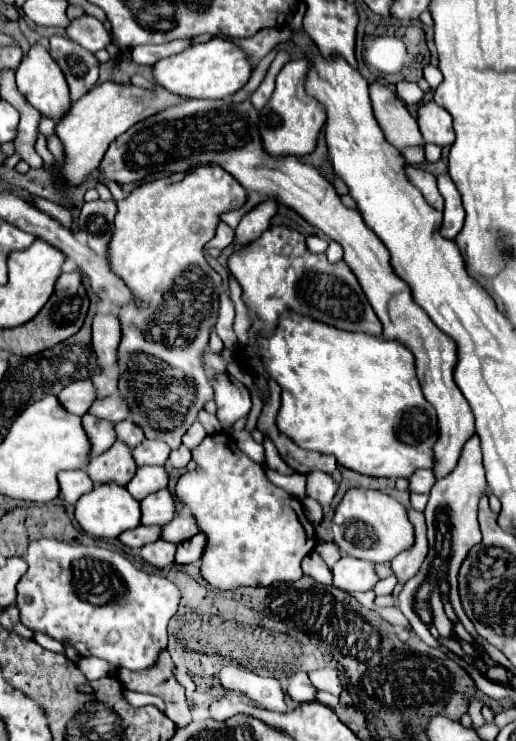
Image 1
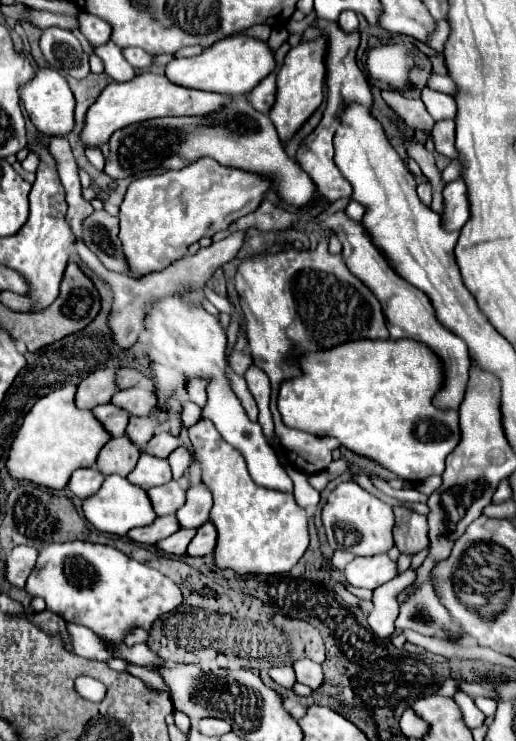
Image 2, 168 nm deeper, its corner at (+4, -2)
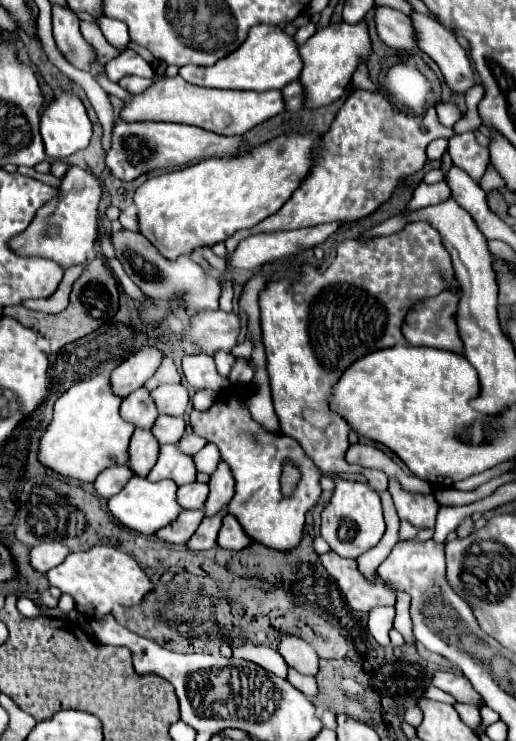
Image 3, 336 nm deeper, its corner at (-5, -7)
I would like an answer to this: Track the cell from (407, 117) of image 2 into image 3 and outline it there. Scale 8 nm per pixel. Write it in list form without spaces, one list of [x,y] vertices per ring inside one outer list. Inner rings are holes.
[[[354,89],[338,111],[330,131],[322,137],[324,149],[318,151],[318,159],[314,163],[316,167],[306,177],[308,181],[300,185],[300,189],[280,211],[266,217],[252,229],[236,231],[232,237],[228,237],[228,253],[232,253],[242,239],[256,233],[302,229],[332,221],[342,223],[342,219],[344,223],[346,219],[352,223],[374,213],[390,199],[404,177],[418,173],[426,165],[426,147],[430,141],[438,137],[450,139],[454,135],[453,129],[444,129],[438,123],[434,107],[428,109],[426,117],[406,116],[406,123],[402,123],[402,113],[396,113],[388,99],[378,93]]]

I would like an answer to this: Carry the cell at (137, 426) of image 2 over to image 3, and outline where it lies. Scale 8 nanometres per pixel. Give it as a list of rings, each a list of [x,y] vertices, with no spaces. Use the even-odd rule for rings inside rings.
[[[160,415],[156,419],[156,425],[152,427],[152,433],[160,441],[160,445],[164,445],[164,443],[178,443],[180,437],[186,433],[186,421],[184,421],[184,417]]]

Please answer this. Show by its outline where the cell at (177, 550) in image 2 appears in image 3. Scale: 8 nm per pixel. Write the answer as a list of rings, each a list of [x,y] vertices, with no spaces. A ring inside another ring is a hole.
[[[228,509],[220,511],[218,515],[212,515],[212,517],[204,517],[204,521],[200,523],[200,527],[196,529],[196,533],[192,535],[192,539],[188,541],[188,547],[192,551],[208,551],[216,545],[216,537],[218,537],[218,531],[222,527],[222,519],[224,515],[228,513]]]

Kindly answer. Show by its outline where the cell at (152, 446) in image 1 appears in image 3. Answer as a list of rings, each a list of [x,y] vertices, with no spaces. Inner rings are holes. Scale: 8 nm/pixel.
[[[186,433],[182,439],[180,439],[180,449],[184,451],[184,453],[188,453],[188,455],[194,455],[194,453],[198,453],[204,445],[206,445],[206,441],[204,441],[204,437],[196,437],[196,433]]]

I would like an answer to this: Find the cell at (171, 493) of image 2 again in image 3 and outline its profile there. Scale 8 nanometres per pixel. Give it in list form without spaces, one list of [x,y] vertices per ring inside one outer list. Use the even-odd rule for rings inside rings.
[[[188,483],[178,487],[178,503],[184,509],[204,509],[204,501],[208,499],[208,483]]]

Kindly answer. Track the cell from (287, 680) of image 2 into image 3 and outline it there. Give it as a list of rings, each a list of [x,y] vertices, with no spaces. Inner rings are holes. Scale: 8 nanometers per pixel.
[[[246,639],[242,645],[232,645],[232,655],[240,657],[240,659],[254,661],[260,667],[264,667],[264,669],[268,669],[268,671],[272,671],[272,673],[276,673],[280,677],[286,677],[286,661],[284,661],[284,657],[278,651],[274,651],[274,649],[270,649],[270,647],[262,645],[262,643]]]

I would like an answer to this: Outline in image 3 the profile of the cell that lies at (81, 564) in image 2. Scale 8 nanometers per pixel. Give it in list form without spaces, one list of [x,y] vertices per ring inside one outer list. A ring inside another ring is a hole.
[[[96,545],[82,553],[70,553],[60,565],[48,571],[48,581],[50,585],[56,585],[62,593],[70,593],[74,597],[76,607],[86,617],[110,613],[114,605],[138,605],[142,597],[154,589],[146,573],[130,555],[104,545]]]

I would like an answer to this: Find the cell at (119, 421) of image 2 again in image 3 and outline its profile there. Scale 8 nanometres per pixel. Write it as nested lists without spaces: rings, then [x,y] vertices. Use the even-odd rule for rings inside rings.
[[[146,387],[136,389],[134,393],[130,393],[124,403],[122,403],[122,417],[130,423],[134,423],[136,427],[144,427],[144,429],[152,429],[156,417],[160,415],[160,411],[156,409],[156,403],[152,401],[152,395]]]

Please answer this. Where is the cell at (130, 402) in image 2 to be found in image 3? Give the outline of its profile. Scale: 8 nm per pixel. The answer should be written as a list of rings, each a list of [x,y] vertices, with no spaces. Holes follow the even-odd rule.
[[[160,385],[152,391],[152,397],[160,413],[166,415],[184,415],[192,405],[190,389],[184,385]]]

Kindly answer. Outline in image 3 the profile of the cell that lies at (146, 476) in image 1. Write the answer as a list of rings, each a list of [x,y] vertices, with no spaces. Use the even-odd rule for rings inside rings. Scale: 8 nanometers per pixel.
[[[168,443],[160,447],[160,457],[152,471],[148,473],[150,481],[162,481],[172,479],[178,485],[192,483],[196,479],[196,465],[192,455],[180,453],[178,443]]]

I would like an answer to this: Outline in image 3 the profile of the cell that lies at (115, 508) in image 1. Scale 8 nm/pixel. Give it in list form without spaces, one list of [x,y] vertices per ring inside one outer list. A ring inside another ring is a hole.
[[[132,477],[128,481],[128,485],[116,497],[108,499],[108,511],[124,527],[134,529],[134,531],[144,533],[144,535],[152,535],[158,529],[162,529],[168,523],[172,523],[182,513],[180,503],[176,501],[176,489],[178,489],[178,485],[174,481],[168,481],[168,479],[152,483],[152,481],[144,479],[144,477]]]

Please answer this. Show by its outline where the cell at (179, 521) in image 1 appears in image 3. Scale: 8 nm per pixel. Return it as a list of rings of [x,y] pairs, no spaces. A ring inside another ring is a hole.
[[[226,461],[218,463],[218,469],[210,475],[210,495],[206,501],[206,515],[214,515],[220,509],[224,509],[224,505],[228,505],[228,501],[234,497],[234,477],[232,471],[228,469]]]

